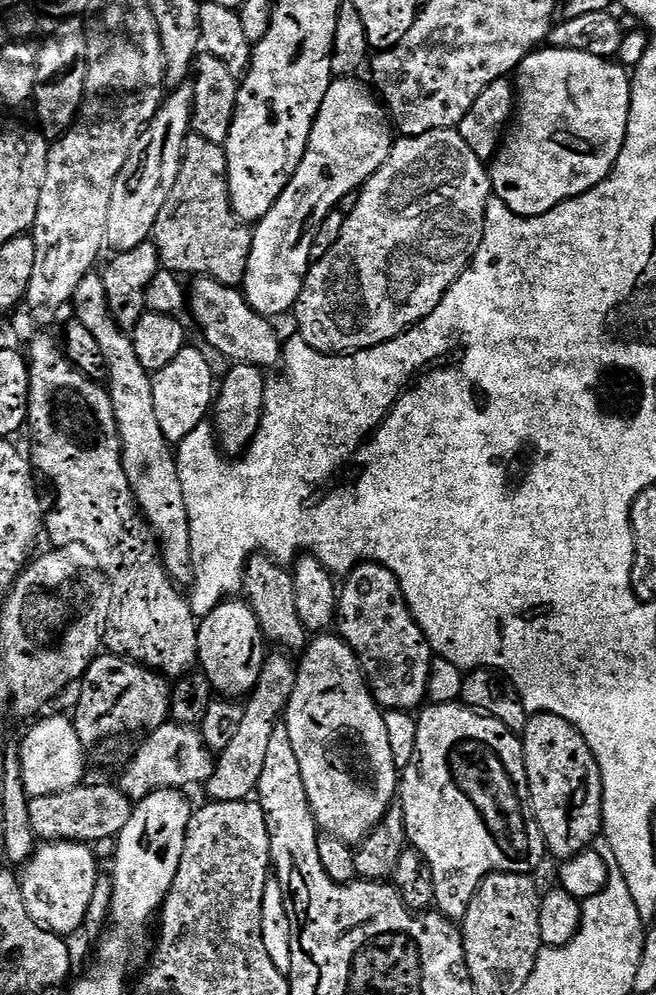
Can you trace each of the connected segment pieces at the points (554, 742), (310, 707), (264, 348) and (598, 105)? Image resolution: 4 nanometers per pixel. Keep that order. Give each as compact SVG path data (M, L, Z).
M537 712L529 715L522 733L524 765L528 779L527 799L532 819L540 827L544 847L563 862L576 857L601 835L602 782L590 746L582 734L566 718Z
M320 634L313 640L316 641L304 652L304 661L296 668L296 685L288 698L282 720L294 758L298 760L308 809L317 829L324 836L332 836L344 844L355 846L366 839L370 830L374 830L374 826L388 812L398 792L398 769L389 752L384 712L369 692L351 648L336 634Z
M199 277L193 281L194 288L188 292L188 310L200 328L204 337L203 341L218 349L230 362L235 362L244 366L251 366L261 370L269 370L281 363L284 356L284 346L280 344L280 338L271 325L273 324L267 317L259 315L248 304L243 293L239 289L226 287L214 279Z
M551 46L529 52L514 73L514 115L490 161L492 195L519 216L541 216L564 200L586 194L612 173L624 145L632 81L619 63L603 56Z

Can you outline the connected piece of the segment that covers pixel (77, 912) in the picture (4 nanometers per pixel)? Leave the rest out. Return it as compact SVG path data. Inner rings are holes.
M53 840L41 843L33 852L28 863L23 865L22 879L20 880L22 898L26 904L28 916L38 926L42 926L46 931L52 932L56 936L65 938L71 937L71 932L79 930L96 888L96 856L92 852L95 851L86 844L75 844L72 840Z

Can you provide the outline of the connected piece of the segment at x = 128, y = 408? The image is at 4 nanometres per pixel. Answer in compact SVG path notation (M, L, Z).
M90 274L82 278L82 282L78 282L78 290L72 295L72 304L76 308L75 319L80 320L82 326L90 330L90 334L94 334L105 356L105 366L108 368L106 387L120 431L121 465L129 480L139 515L149 529L156 531L160 539L159 551L162 553L164 568L172 574L183 568L185 571L190 560L188 515L172 446L162 434L157 415L154 414L151 373L144 369L142 362L138 362L131 335L117 324L108 308L103 275Z

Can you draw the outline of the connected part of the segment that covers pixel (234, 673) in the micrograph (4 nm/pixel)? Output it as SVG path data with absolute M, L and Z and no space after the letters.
M242 598L225 599L224 603L210 610L210 614L199 621L196 638L198 668L210 682L213 693L224 698L247 697L258 682L266 659L266 642L247 601Z

